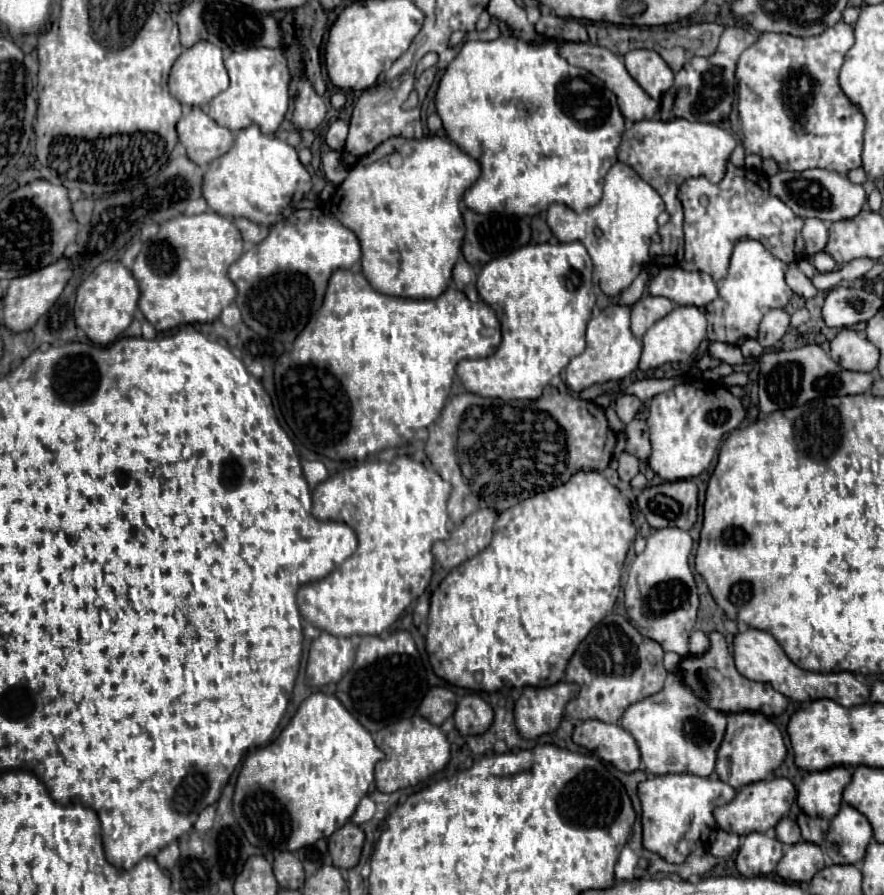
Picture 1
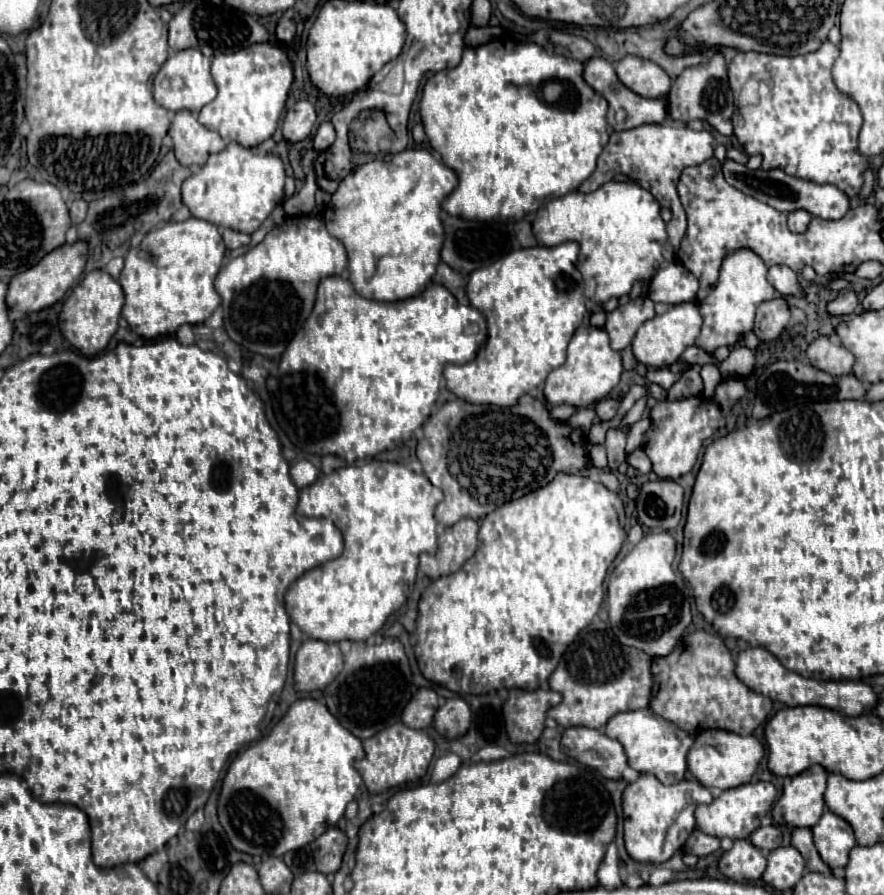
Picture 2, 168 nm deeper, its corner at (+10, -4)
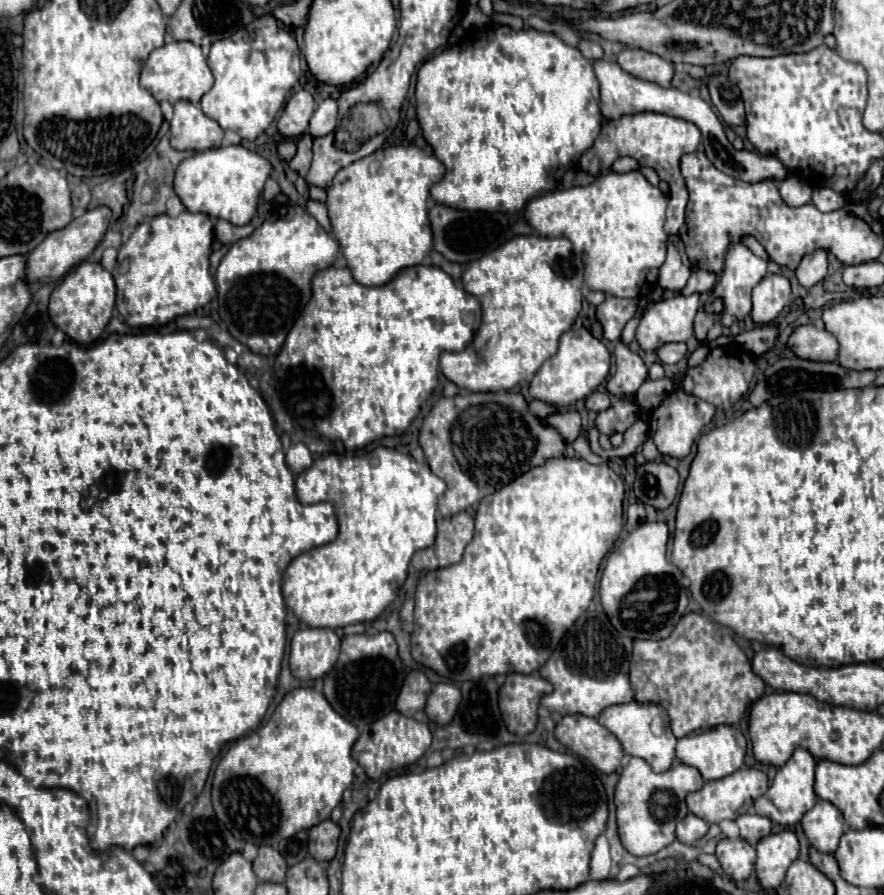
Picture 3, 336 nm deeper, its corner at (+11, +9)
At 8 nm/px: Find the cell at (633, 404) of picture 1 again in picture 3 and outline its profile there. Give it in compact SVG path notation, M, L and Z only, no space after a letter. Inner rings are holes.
M594 391L592 395L588 395L586 397L586 409L588 411L604 411L604 409L608 409L608 405L610 405L610 395L608 393L600 393L600 391Z

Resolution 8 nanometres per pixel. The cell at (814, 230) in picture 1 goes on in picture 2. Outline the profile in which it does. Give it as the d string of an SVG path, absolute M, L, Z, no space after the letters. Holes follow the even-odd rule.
M797 210L793 214L789 214L789 230L793 234L803 234L807 232L807 226L811 222L811 216L805 210Z

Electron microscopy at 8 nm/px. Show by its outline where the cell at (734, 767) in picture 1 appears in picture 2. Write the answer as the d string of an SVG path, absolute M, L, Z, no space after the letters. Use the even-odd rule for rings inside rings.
M703 730L693 748L689 750L687 762L689 762L689 772L707 788L719 788L719 790L729 790L737 788L741 784L751 782L753 774L757 772L759 762L765 756L765 748L759 742L757 736L741 736L735 732L727 730Z

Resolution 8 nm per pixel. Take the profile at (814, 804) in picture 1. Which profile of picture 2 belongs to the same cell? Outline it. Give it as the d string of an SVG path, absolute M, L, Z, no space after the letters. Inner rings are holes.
M811 766L809 770L793 776L777 804L773 806L773 820L779 826L799 828L815 826L825 808L825 788L827 788L827 770L823 766Z

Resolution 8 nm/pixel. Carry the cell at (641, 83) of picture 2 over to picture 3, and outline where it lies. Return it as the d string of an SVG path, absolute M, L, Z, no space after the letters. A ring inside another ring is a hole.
M624 49L618 55L618 65L630 75L644 81L654 81L662 87L670 87L674 75L674 65L670 61L664 61L652 53L644 53L642 49Z

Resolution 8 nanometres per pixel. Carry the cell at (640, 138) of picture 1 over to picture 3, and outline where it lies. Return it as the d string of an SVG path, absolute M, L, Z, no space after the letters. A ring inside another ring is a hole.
M636 113L636 115L624 115L618 121L610 121L608 125L602 125L600 135L596 137L594 145L590 151L586 151L580 157L580 167L590 173L590 175L600 175L604 173L606 165L612 165L612 161L624 155L630 155L640 161L640 165L650 167L658 173L660 179L664 179L670 185L672 191L672 201L668 201L668 211L666 211L666 233L678 233L678 229L684 225L684 209L688 203L688 191L686 183L680 175L680 157L686 153L696 151L700 143L700 129L692 125L690 121L676 119L670 115L662 113ZM614 145L614 147L612 147ZM606 159L606 161L604 161Z

